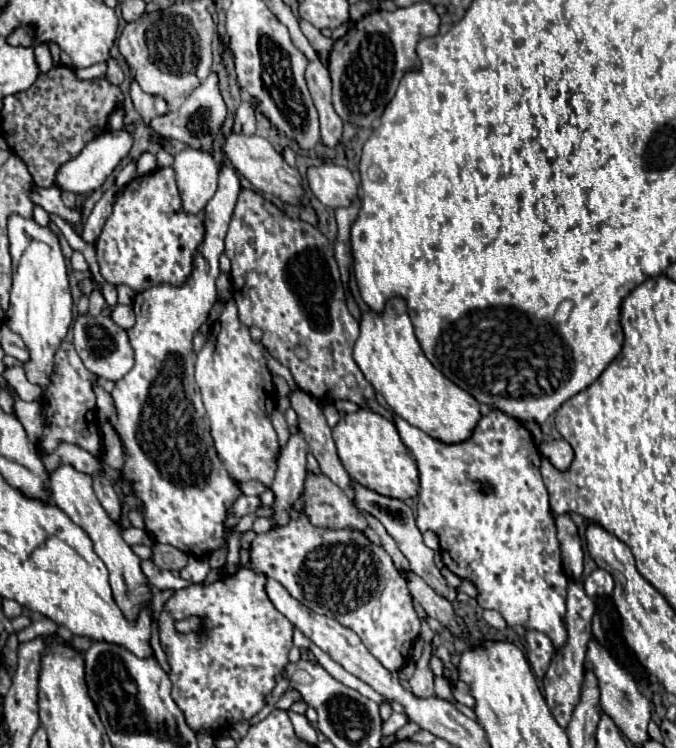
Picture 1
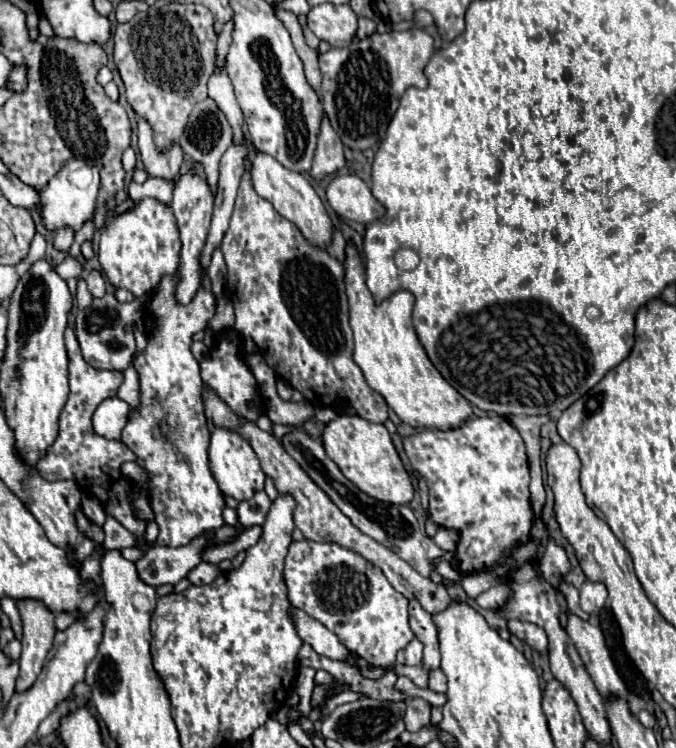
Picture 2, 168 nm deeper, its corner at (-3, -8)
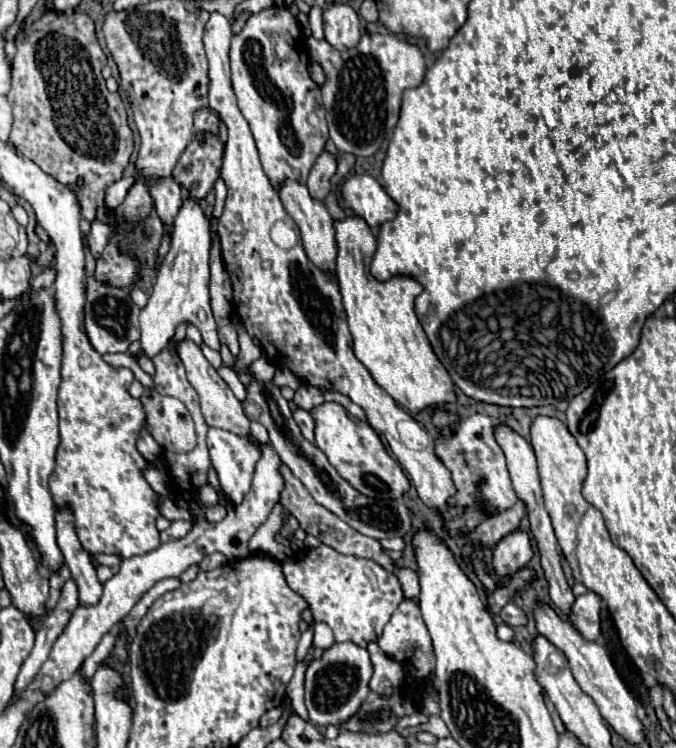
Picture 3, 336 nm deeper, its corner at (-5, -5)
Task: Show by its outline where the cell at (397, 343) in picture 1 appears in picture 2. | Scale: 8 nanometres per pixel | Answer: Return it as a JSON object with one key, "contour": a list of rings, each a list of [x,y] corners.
{"contour":[[[347,242],[345,246],[343,268],[345,292],[349,298],[349,324],[355,334],[353,360],[363,370],[367,384],[413,428],[455,428],[461,420],[467,420],[473,414],[471,404],[431,364],[413,330],[411,310],[415,296],[407,290],[399,290],[377,304],[365,286],[365,264],[353,242]]]}

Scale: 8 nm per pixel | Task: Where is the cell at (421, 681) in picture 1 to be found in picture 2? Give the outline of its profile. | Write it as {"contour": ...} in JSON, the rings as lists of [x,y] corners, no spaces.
{"contour":[[[413,698],[409,702],[409,708],[405,712],[405,724],[409,732],[419,732],[423,726],[429,724],[429,712],[431,712],[431,704],[427,704],[425,700]]]}

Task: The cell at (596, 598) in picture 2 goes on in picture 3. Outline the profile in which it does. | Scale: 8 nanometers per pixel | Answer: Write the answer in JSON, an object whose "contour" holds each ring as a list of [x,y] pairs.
{"contour":[[[587,591],[585,595],[575,599],[573,605],[573,617],[571,617],[571,625],[587,639],[587,641],[595,641],[599,637],[599,605],[601,605],[601,597],[593,591]]]}

